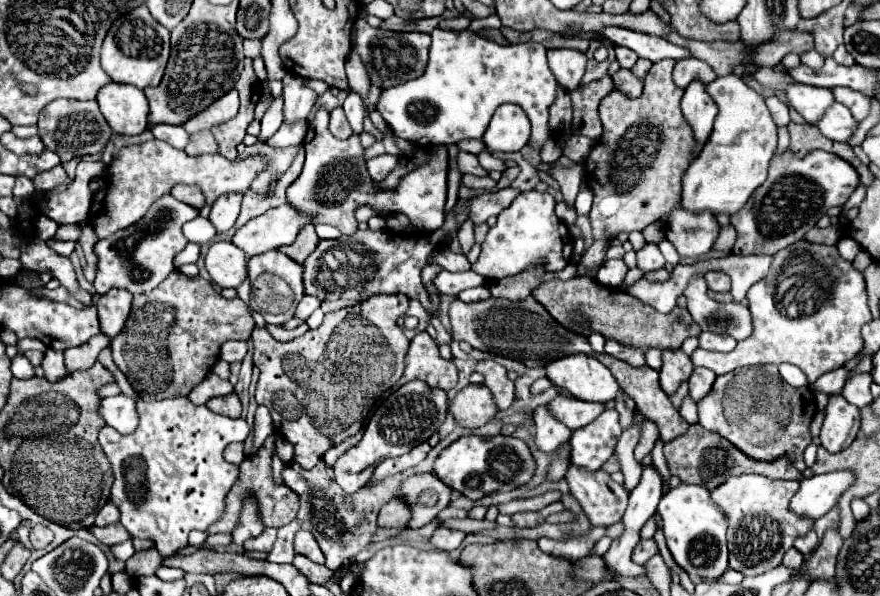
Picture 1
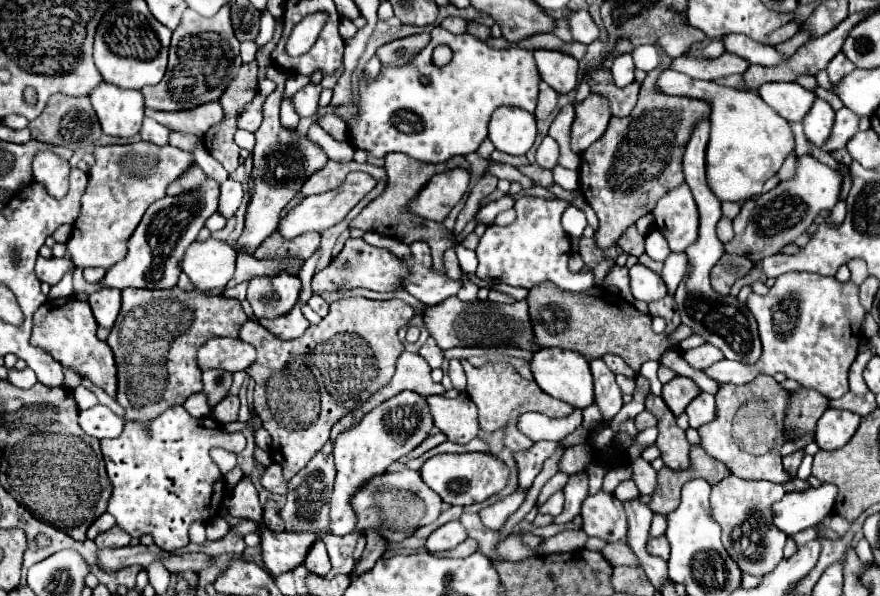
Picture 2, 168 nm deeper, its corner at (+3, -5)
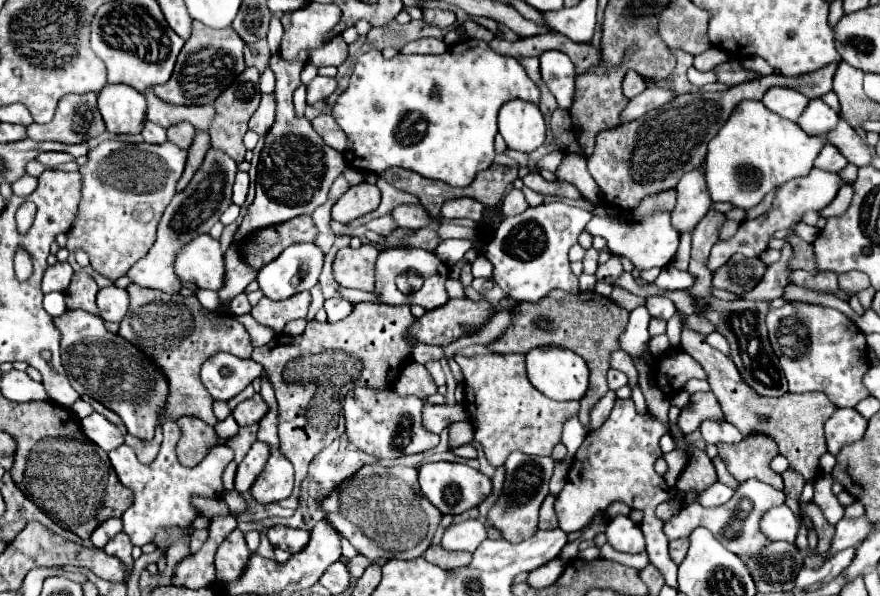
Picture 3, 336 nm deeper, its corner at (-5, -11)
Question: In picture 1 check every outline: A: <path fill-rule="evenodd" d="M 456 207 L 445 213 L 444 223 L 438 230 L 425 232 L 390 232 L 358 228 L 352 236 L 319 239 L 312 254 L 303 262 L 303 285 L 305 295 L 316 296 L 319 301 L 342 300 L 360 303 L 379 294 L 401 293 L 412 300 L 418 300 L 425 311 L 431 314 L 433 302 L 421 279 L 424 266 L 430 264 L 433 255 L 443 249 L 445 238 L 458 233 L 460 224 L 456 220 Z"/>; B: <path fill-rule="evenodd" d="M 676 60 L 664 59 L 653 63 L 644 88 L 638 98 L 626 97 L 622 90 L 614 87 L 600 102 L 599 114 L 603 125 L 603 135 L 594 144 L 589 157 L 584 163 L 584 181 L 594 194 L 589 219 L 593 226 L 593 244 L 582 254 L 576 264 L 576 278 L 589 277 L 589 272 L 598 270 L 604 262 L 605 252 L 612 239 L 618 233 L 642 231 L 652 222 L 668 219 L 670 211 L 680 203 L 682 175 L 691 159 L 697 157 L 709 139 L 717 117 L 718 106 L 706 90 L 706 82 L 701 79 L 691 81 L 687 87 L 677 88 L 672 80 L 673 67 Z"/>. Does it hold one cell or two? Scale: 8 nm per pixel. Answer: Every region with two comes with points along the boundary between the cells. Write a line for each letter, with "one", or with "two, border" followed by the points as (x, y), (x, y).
A: one
B: two, border (683, 88), (679, 104), (696, 141), (697, 147), (691, 155), (693, 157)

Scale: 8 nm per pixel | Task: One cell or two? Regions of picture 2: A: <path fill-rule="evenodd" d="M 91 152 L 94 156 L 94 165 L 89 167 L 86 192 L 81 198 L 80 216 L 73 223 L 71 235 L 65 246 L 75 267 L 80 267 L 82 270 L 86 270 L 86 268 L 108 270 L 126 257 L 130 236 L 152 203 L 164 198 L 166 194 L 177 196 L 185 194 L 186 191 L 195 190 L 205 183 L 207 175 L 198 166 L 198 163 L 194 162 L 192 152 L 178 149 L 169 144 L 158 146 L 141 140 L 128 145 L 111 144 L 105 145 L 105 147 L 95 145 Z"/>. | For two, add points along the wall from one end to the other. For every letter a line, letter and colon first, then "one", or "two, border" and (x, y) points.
A: two, border (193, 161), (166, 188), (167, 193)

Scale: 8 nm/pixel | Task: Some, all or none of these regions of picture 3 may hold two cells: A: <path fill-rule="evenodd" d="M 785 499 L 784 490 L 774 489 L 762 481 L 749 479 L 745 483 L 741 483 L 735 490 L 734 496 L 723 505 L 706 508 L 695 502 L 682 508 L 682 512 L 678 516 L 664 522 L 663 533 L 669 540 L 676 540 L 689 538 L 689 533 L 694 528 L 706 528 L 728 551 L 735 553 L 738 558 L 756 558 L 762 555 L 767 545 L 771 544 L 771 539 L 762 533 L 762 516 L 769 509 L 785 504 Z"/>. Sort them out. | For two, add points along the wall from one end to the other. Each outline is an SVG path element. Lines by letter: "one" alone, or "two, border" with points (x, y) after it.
A: one

